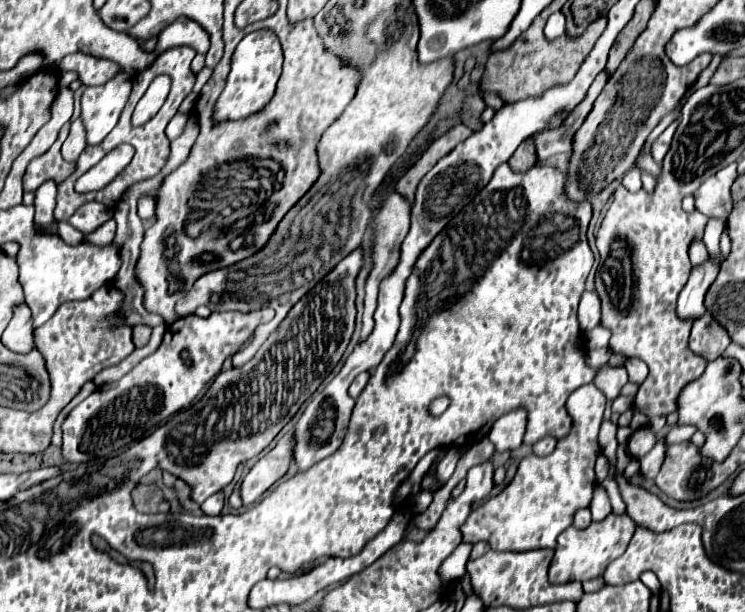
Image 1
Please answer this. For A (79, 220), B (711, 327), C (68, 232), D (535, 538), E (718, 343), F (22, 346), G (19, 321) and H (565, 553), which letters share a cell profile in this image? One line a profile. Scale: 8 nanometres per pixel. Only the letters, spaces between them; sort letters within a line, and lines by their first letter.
A
B E
C
D
F G
H

